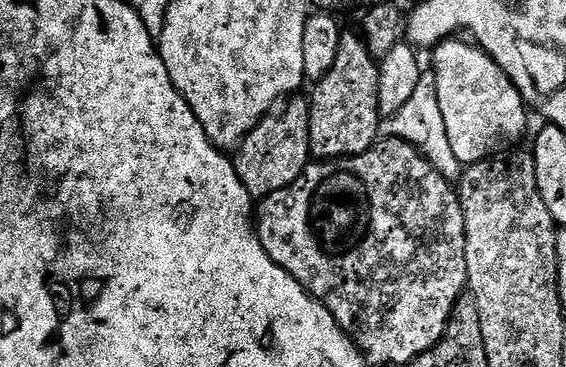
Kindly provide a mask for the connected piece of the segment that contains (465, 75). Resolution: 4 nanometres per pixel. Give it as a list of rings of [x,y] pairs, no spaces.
[[[449,37],[435,48],[434,72],[438,107],[450,146],[461,164],[471,165],[519,144],[516,142],[524,135],[529,112],[520,90],[508,80],[502,68],[479,46],[459,43],[458,39]]]

